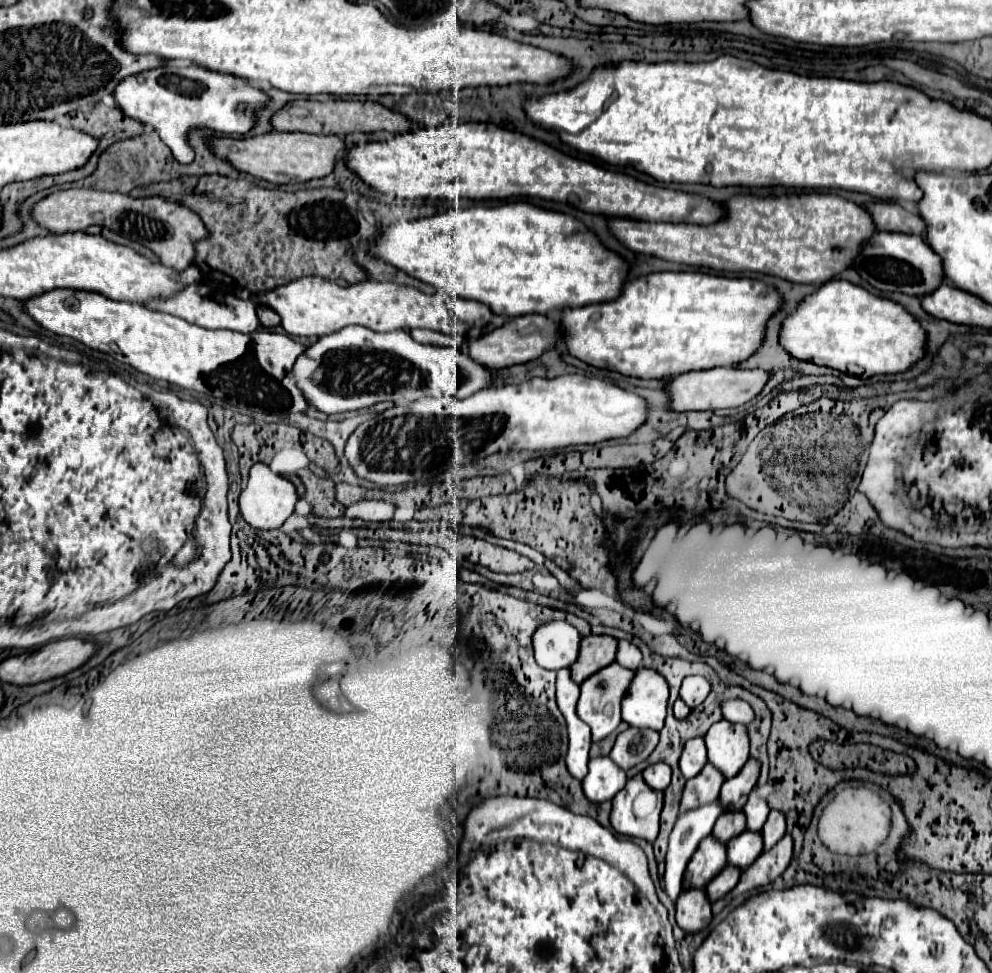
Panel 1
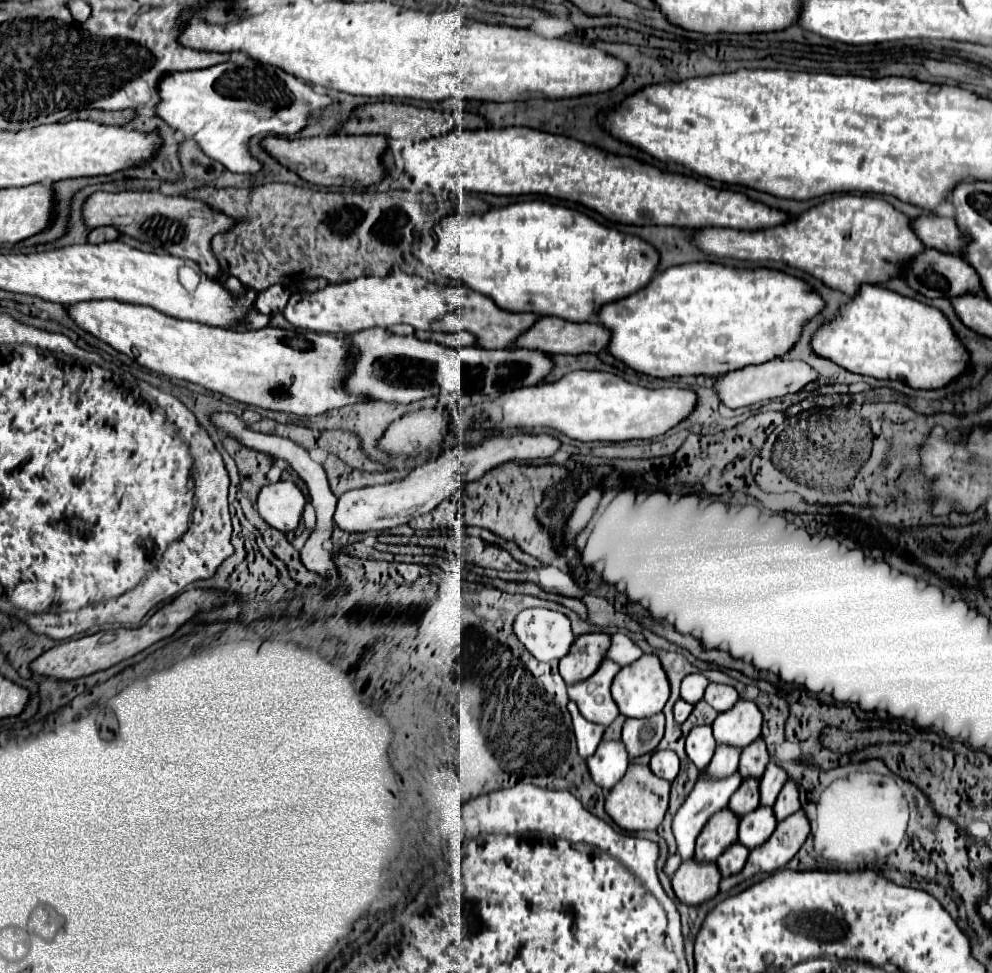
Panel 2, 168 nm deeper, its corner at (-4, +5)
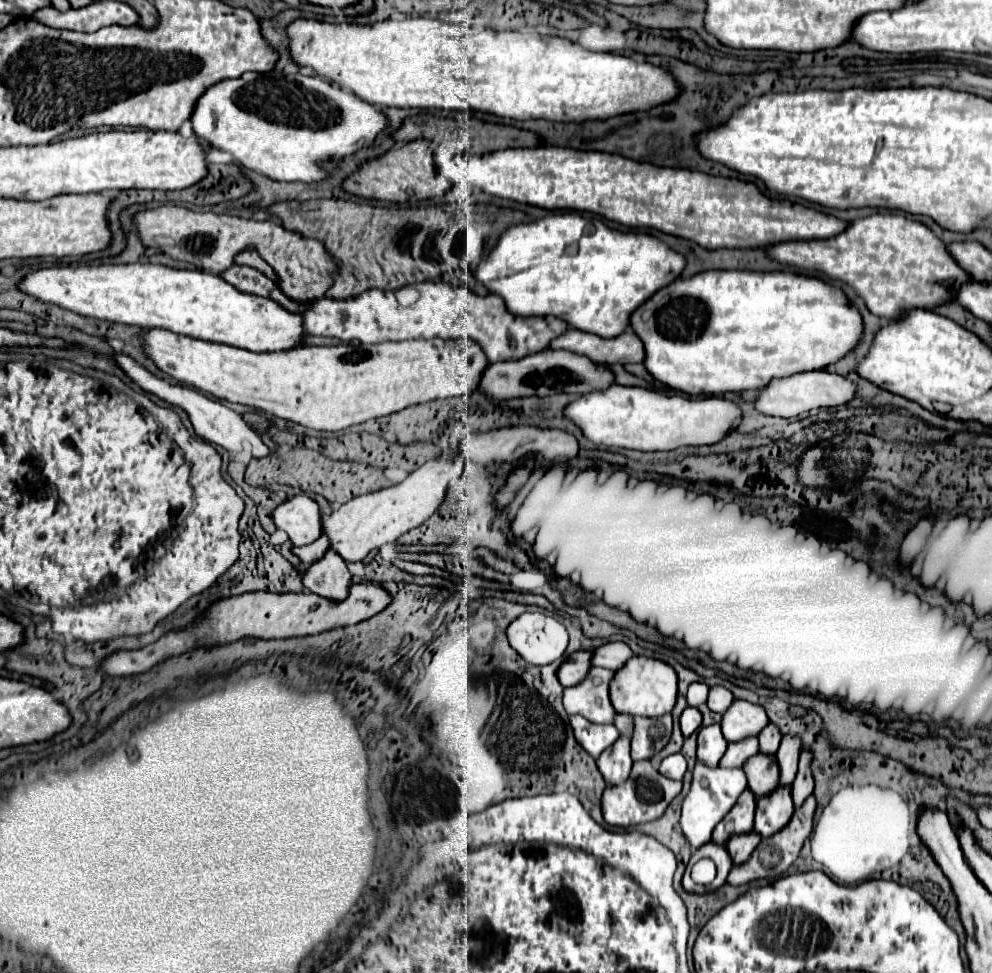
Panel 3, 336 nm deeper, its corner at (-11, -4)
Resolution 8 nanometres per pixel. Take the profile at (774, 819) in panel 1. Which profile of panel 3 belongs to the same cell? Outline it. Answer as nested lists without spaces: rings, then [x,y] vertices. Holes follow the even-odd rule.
[[[802,752],[800,764],[798,764],[798,774],[796,774],[796,780],[792,784],[794,808],[800,808],[802,802],[812,794],[812,790],[814,790],[814,778],[812,778],[812,772],[810,772],[810,754]]]

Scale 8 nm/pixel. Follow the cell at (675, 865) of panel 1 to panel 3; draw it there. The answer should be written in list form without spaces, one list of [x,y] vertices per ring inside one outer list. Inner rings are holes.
[[[696,762],[692,788],[682,804],[682,818],[680,826],[686,836],[686,840],[692,846],[692,852],[696,852],[702,844],[710,842],[714,826],[730,812],[730,808],[736,804],[738,796],[746,790],[746,774],[740,768],[706,768],[700,762]]]

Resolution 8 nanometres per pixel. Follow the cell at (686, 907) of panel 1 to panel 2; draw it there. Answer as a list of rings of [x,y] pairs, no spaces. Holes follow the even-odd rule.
[[[693,857],[685,859],[671,879],[675,895],[687,905],[699,905],[715,897],[719,891],[719,881],[721,873],[715,861],[697,863]]]

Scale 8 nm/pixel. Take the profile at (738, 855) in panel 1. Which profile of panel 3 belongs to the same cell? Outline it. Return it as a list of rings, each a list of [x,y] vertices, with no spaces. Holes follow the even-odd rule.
[[[776,788],[768,798],[760,798],[756,804],[756,818],[754,818],[754,832],[762,838],[774,836],[782,830],[794,814],[790,788]]]

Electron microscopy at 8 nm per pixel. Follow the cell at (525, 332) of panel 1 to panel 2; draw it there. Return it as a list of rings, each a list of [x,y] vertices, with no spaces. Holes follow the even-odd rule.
[[[541,317],[525,335],[519,337],[515,347],[525,347],[525,349],[539,349],[545,353],[569,353],[569,355],[581,355],[581,353],[601,353],[607,349],[611,341],[611,331],[603,327],[601,323],[571,323],[559,317]]]

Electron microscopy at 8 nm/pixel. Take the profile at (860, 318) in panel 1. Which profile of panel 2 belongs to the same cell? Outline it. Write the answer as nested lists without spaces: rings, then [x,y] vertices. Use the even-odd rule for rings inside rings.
[[[863,285],[859,293],[851,299],[851,303],[847,303],[841,309],[839,317],[831,321],[831,325],[825,325],[815,333],[811,345],[817,355],[831,359],[833,363],[841,365],[851,373],[859,373],[875,379],[903,381],[913,389],[925,389],[925,391],[947,387],[953,379],[961,377],[971,367],[969,351],[959,341],[951,323],[937,307],[929,307],[921,301],[903,297],[881,285]]]

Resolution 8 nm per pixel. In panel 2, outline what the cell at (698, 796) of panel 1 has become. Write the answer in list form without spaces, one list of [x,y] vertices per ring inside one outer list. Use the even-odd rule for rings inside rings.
[[[717,745],[715,755],[709,763],[709,767],[705,769],[709,775],[715,777],[723,777],[723,775],[731,775],[737,771],[739,765],[739,755],[741,755],[741,747],[733,747],[733,745]]]

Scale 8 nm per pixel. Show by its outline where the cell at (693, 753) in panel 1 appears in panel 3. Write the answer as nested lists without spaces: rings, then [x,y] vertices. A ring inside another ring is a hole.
[[[720,724],[700,728],[698,732],[698,760],[706,766],[718,766],[720,758],[726,752],[728,742],[722,738]]]

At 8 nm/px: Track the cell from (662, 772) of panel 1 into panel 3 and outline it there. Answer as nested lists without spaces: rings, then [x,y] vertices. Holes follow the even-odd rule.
[[[672,754],[668,758],[662,760],[658,772],[670,780],[682,780],[684,772],[686,772],[686,760],[682,754]]]

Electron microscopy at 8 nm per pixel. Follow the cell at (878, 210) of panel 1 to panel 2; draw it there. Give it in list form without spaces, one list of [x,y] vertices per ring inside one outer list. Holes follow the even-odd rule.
[[[921,217],[913,221],[913,231],[929,249],[939,249],[941,253],[949,255],[961,255],[963,245],[967,243],[955,219],[947,217]]]

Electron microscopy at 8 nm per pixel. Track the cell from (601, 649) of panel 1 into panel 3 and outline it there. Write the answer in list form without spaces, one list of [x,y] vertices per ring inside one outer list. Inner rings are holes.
[[[580,650],[580,652],[570,654],[570,658],[558,670],[560,684],[562,686],[576,686],[576,684],[580,684],[588,676],[588,670],[592,668],[590,660],[592,660],[592,652],[590,650]]]

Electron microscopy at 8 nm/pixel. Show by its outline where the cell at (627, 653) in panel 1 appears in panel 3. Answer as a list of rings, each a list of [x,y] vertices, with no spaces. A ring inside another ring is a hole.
[[[608,642],[594,650],[592,666],[600,666],[600,668],[618,672],[632,656],[634,656],[634,652],[624,642]]]

